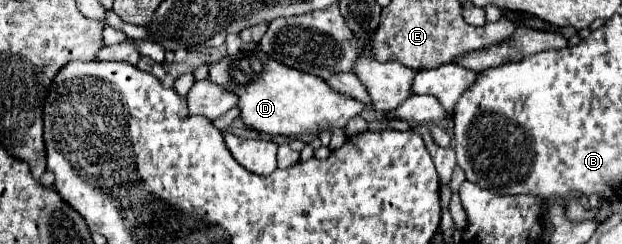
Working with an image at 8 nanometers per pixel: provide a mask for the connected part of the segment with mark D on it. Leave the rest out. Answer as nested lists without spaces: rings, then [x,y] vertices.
[[[262,48],[246,52],[240,50],[238,54],[226,56],[220,62],[212,64],[210,80],[216,80],[216,84],[224,88],[228,86],[228,90],[240,96],[238,106],[242,110],[242,120],[246,126],[274,136],[308,136],[328,130],[334,142],[340,144],[340,140],[346,142],[348,138],[348,122],[364,110],[364,104],[354,98],[342,96],[340,92],[334,92],[322,78],[276,62]]]

